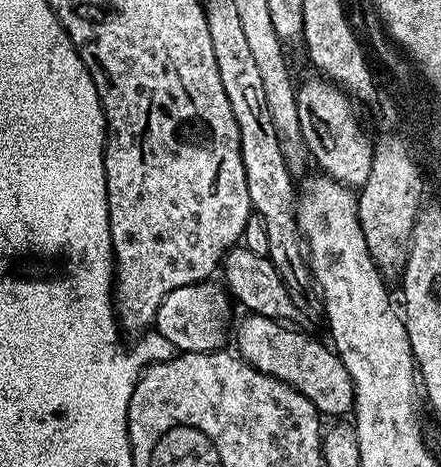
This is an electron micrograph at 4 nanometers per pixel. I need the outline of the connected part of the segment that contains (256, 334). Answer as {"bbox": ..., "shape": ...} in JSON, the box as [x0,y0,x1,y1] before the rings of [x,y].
{"bbox":[237,315,355,419],"shape":[[[245,315],[237,325],[237,349],[241,358],[259,371],[295,387],[317,408],[318,413],[329,419],[341,419],[355,405],[353,380],[328,344],[300,333],[289,323],[274,321],[272,317]]]}

